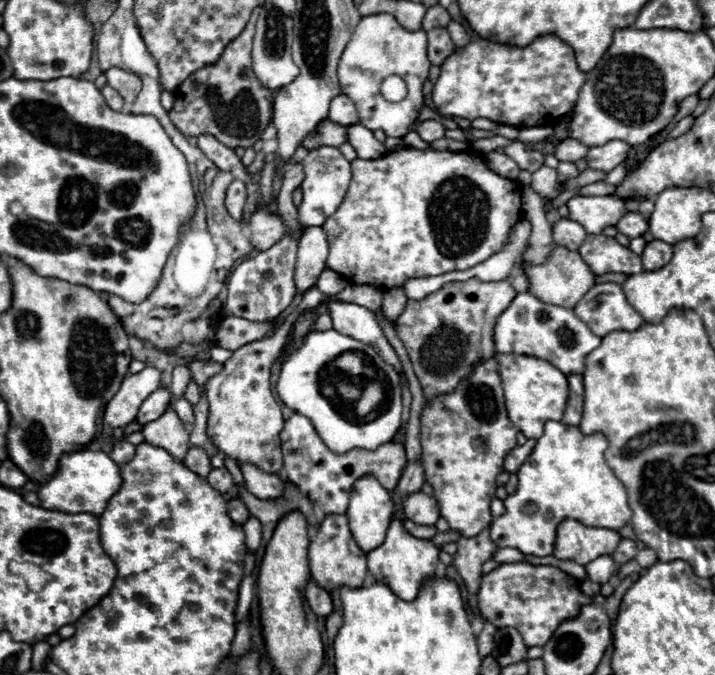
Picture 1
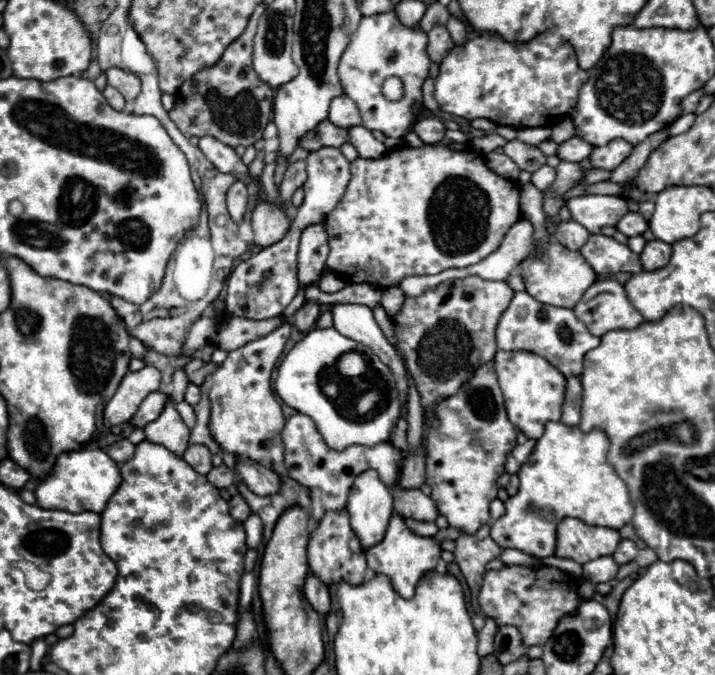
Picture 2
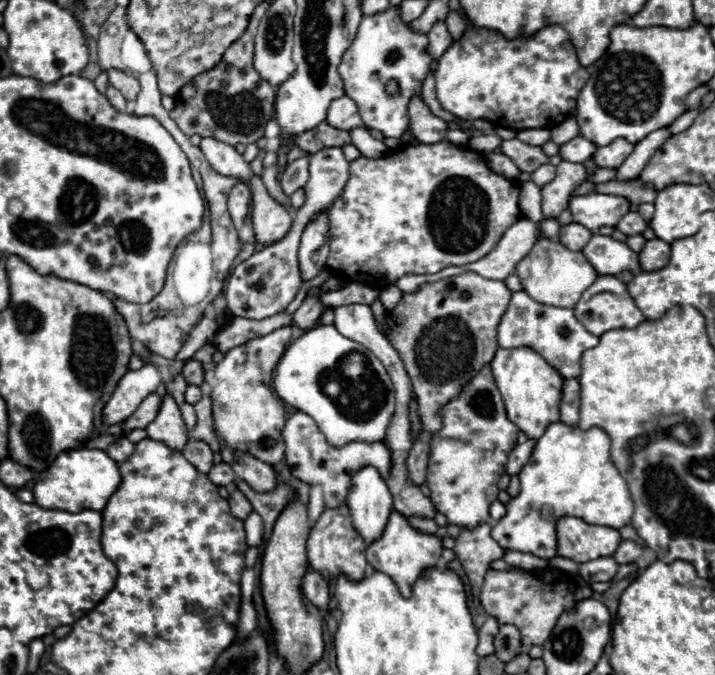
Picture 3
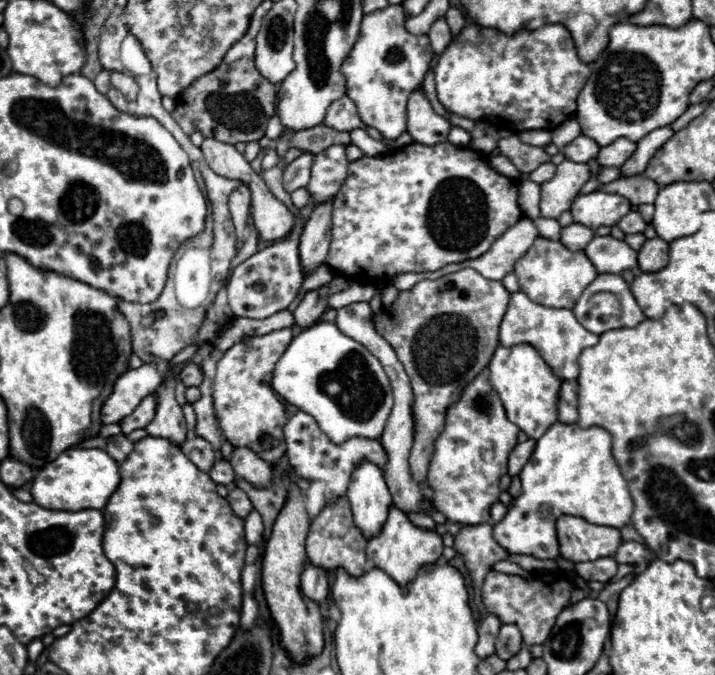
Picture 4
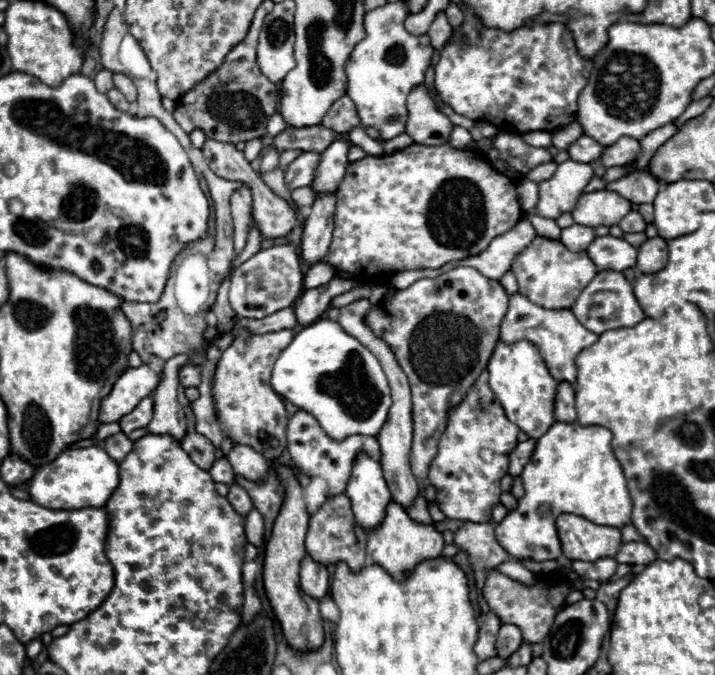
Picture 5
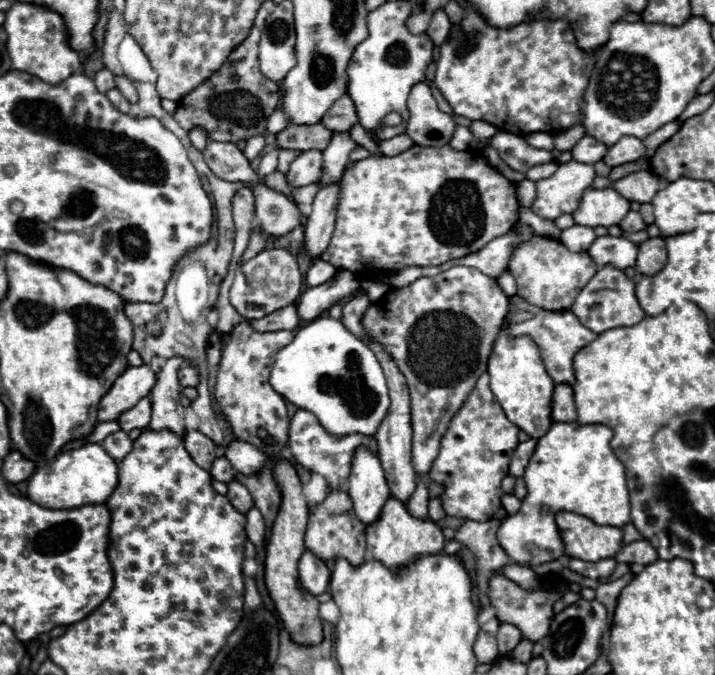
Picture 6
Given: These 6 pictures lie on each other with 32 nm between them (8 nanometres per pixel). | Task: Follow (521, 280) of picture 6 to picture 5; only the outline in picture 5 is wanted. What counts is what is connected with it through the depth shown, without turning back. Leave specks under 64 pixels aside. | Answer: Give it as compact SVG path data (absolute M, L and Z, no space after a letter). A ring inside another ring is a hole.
M536 236L536 240L516 256L512 262L512 274L518 280L518 294L526 296L530 302L542 308L570 308L588 282L596 276L598 268L592 264L586 252L570 252L558 240L548 240Z

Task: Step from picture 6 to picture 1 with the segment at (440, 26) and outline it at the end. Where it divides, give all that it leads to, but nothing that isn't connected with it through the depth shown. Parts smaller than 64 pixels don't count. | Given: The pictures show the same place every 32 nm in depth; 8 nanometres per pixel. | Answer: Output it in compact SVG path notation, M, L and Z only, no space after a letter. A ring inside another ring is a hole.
M434 28L428 32L428 58L432 64L440 66L452 52L454 52L452 38L448 36L446 28Z

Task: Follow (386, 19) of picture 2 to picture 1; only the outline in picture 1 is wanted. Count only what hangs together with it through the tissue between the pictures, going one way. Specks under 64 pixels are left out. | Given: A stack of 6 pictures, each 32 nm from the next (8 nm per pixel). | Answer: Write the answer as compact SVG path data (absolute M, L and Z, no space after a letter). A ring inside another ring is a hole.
M392 14L364 16L350 38L350 52L342 54L338 64L338 78L342 92L356 104L362 126L368 130L384 130L386 136L402 138L416 122L422 108L422 84L428 78L430 60L426 56L426 32L406 30ZM398 74L408 88L402 102L388 102L380 94L380 84L386 76Z

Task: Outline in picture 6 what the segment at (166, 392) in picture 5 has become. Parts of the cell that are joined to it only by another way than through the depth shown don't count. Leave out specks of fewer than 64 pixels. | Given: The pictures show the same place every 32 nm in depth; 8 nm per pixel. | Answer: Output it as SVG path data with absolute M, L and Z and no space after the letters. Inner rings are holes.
M170 358L156 372L156 384L150 390L148 398L152 400L152 430L168 428L176 434L184 432L184 406L180 404L180 382L178 368L184 364L184 358Z

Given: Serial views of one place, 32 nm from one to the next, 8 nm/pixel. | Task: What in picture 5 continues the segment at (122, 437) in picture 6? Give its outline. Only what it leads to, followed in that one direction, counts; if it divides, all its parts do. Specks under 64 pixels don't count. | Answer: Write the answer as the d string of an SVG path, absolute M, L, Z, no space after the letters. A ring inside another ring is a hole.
M118 432L110 438L104 440L104 450L116 460L116 462L122 462L126 458L126 454L132 450L132 440L124 434L124 432Z

